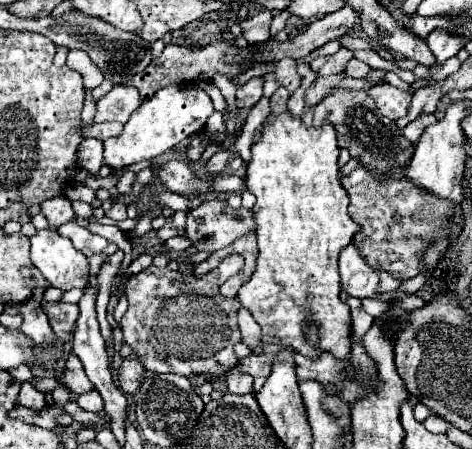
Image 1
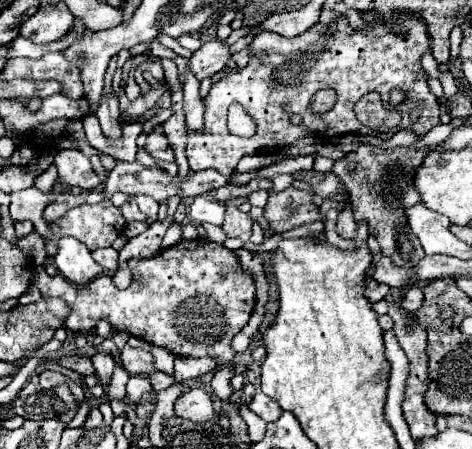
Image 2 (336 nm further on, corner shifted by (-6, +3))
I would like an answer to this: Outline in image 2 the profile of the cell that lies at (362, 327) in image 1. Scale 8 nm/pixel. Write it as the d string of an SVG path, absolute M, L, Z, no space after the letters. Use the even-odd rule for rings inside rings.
M367 280L365 288L363 288L363 294L369 302L377 302L377 300L383 300L389 294L389 286L377 284L375 280Z

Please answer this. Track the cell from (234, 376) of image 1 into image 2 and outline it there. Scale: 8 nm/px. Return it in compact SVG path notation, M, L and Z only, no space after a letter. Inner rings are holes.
M257 392L257 394L253 396L253 400L249 402L249 408L251 408L257 416L261 416L265 422L275 422L275 420L281 416L281 410L279 410L279 406L275 404L275 400L271 400L269 396L265 396L263 392Z

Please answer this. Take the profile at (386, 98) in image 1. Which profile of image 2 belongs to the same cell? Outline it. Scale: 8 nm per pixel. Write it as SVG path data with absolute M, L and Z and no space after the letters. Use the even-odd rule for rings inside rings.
M361 12L361 18L365 22L365 28L353 28L347 16L339 16L327 24L317 22L307 32L303 32L303 36L295 36L295 38L283 38L271 32L261 32L259 36L255 36L253 42L247 46L251 54L249 64L241 68L241 72L233 72L225 76L219 84L211 86L209 96L205 98L205 128L207 130L203 134L187 132L187 158L189 158L191 170L197 172L197 170L215 168L223 176L231 176L243 154L281 150L305 138L307 134L333 138L333 136L355 132L355 134L369 136L369 128L365 128L353 112L355 102L361 98L359 92L371 92L371 90L379 92L385 108L391 108L389 92L393 88L403 88L411 96L417 96L421 100L419 102L421 116L417 122L409 118L411 106L403 104L401 108L397 108L403 114L401 124L387 134L375 132L375 138L387 140L399 130L409 130L417 136L423 136L433 126L437 126L441 122L441 110L439 110L441 106L437 98L429 92L427 74L421 66L421 56L431 46L423 18L415 12L405 12L405 14L393 12L391 16ZM383 20L389 20L397 24L399 28L391 28L383 24ZM321 88L333 88L339 94L339 98L333 112L325 114L323 118L317 118L309 112L309 102L313 94ZM233 102L243 104L245 112L255 118L257 122L255 136L239 138L239 136L229 134L227 110ZM291 114L301 116L299 126L293 126L289 122Z

